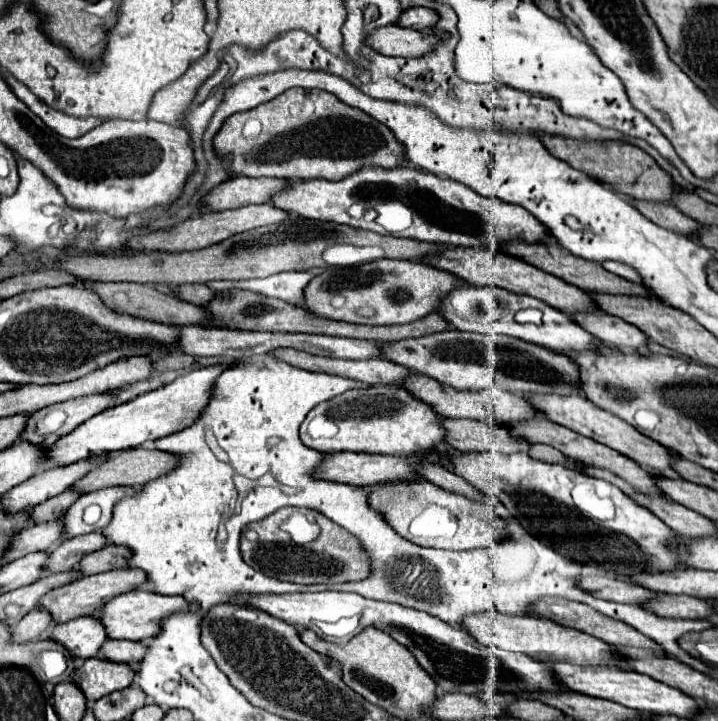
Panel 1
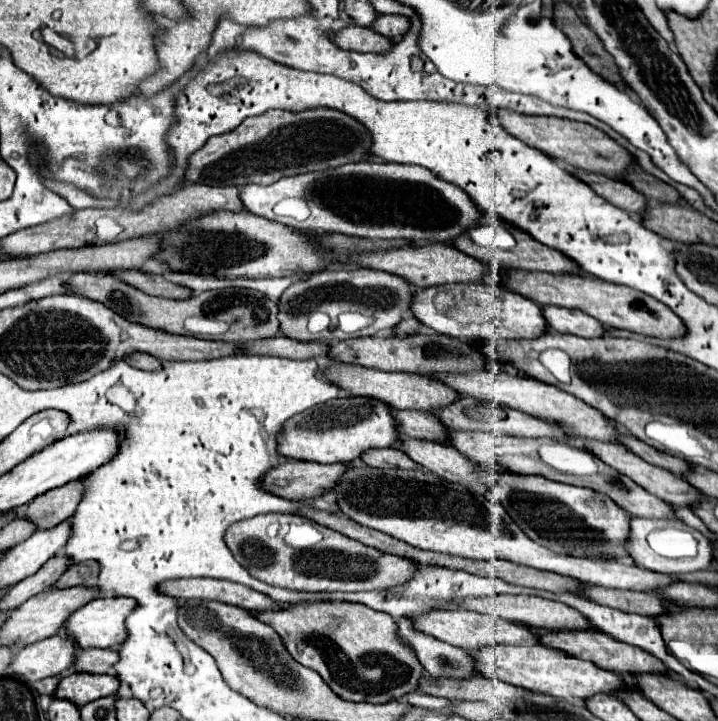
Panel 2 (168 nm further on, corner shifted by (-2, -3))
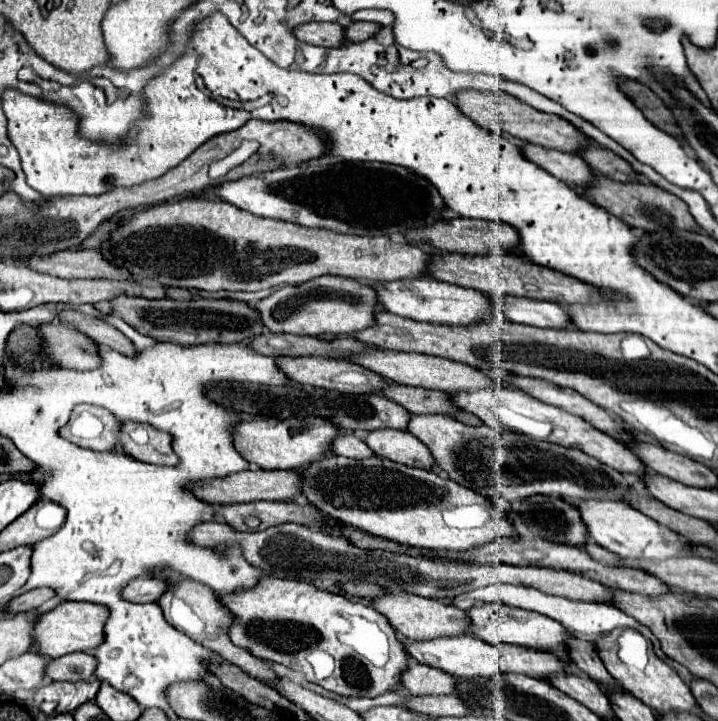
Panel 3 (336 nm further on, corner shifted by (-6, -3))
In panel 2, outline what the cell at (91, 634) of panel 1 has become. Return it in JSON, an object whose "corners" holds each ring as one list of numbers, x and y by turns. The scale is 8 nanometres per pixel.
{"corners":[[54,635,20,649,14,655,10,667,22,679,34,683,52,675,68,673,74,663,74,655,76,655,74,641,70,637]]}

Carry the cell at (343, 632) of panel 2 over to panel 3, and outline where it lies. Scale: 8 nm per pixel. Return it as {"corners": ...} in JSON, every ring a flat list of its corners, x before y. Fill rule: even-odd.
{"corners":[[262,577,262,581,242,593,220,597,222,605,238,615,238,623,230,629,234,645,250,649,256,657,286,665,306,675,308,681,344,697,378,697,400,685,402,673,410,665,404,643,384,615,364,603,354,603,344,595,336,595,314,587,306,581],[310,649,322,649,336,659,332,677,318,681,306,655]]}

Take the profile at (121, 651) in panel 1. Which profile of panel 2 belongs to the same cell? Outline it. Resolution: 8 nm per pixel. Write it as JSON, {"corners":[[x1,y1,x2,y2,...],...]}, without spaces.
{"corners":[[78,649,74,659,74,671,78,673,110,673,110,665,118,661,118,653,114,649]]}

